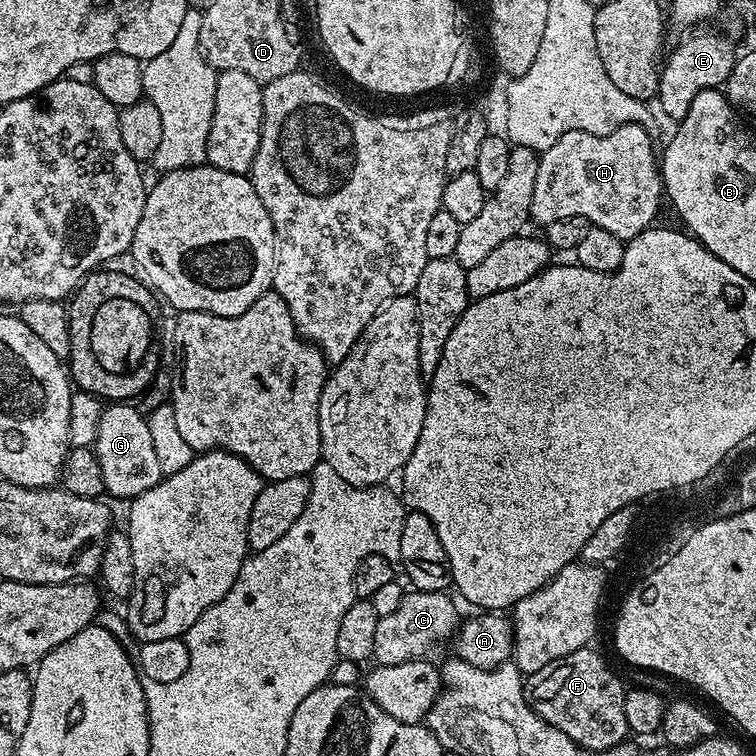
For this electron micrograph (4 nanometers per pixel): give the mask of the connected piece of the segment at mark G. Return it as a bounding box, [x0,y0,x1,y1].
[94,402,162,502]

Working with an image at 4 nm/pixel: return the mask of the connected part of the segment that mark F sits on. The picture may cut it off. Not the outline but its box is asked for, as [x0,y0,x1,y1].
[530,646,630,754]

